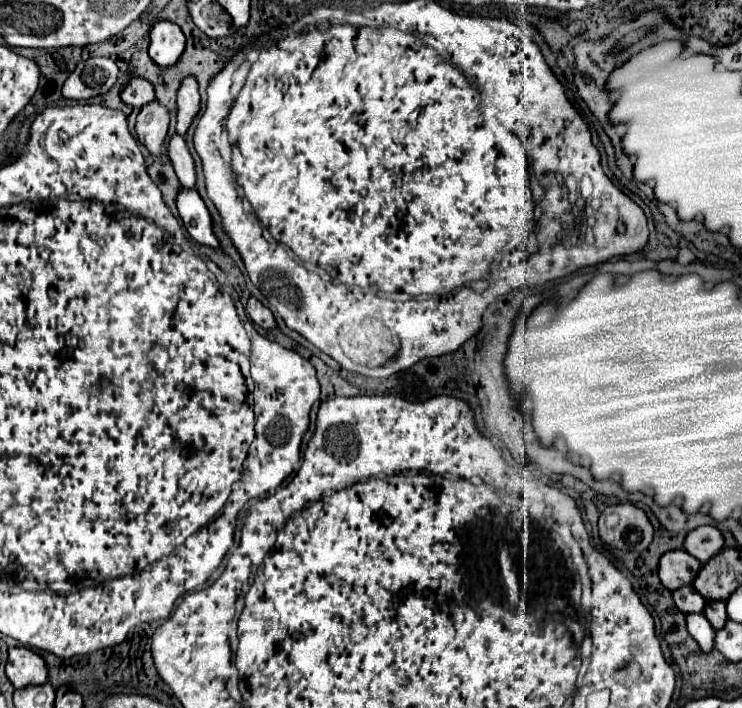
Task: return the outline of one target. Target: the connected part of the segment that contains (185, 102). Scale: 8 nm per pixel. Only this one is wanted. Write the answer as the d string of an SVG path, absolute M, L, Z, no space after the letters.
M185 77L177 93L177 133L185 135L199 111L199 91L195 77Z

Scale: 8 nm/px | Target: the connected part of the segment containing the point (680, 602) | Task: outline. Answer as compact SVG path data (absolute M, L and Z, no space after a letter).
M683 585L683 589L675 589L673 591L673 601L679 607L679 611L687 613L703 613L705 609L705 601L703 597L699 597L699 593L695 593L693 585Z

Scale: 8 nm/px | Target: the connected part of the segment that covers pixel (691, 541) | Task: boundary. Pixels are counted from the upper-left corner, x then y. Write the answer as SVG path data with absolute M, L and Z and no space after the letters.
M697 527L687 533L683 541L683 549L691 553L701 563L707 563L715 553L723 549L723 535L717 527Z

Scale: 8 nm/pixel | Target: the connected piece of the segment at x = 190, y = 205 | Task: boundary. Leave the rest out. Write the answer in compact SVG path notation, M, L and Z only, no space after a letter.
M183 187L179 189L177 211L185 223L185 229L197 243L219 249L219 241L213 235L213 223L211 223L209 211L207 211L203 199L199 197L197 189L183 189Z

